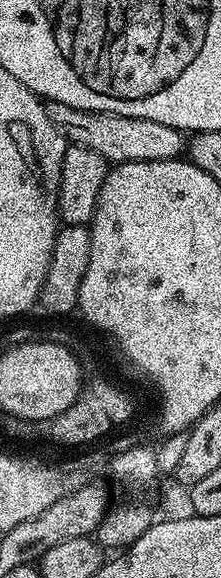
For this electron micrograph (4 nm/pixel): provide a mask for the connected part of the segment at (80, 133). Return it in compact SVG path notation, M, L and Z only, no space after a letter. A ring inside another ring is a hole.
M46 101L45 106L48 115L54 121L54 126L66 136L69 144L88 147L88 151L96 151L96 155L103 157L107 163L172 161L183 156L183 130L173 129L164 123L104 111L84 111L76 107L68 107L68 103L55 101Z

